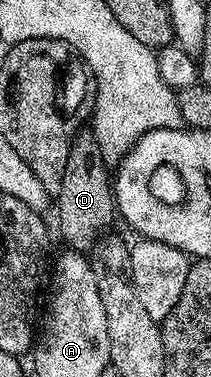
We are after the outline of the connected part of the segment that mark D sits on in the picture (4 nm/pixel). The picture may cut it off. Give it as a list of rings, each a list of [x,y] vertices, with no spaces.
[[[81,129],[76,132],[70,145],[70,157],[66,157],[66,173],[62,173],[60,192],[54,197],[54,207],[60,210],[60,235],[65,239],[67,246],[73,251],[81,253],[91,252],[96,246],[97,239],[105,234],[108,222],[114,219],[114,187],[110,182],[110,167],[104,161],[102,149],[98,149],[96,134],[90,129]]]

